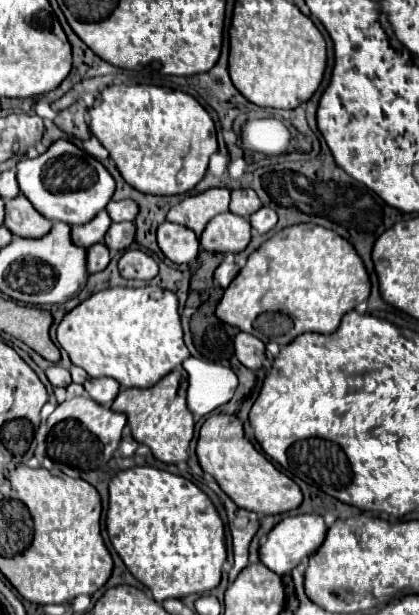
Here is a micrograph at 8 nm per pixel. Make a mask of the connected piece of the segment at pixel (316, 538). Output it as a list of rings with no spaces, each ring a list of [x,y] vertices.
[[[303,514],[303,516],[287,516],[267,534],[267,542],[259,548],[259,560],[273,570],[275,574],[283,576],[291,572],[299,562],[309,558],[325,540],[327,524],[319,514]]]

